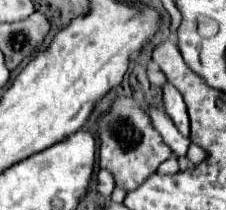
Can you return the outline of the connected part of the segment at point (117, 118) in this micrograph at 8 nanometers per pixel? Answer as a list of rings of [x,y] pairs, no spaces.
[[[118,98],[112,106],[112,110],[108,114],[104,114],[98,120],[98,134],[100,134],[100,168],[106,168],[114,174],[116,178],[116,186],[124,188],[124,190],[134,190],[140,186],[140,182],[144,182],[144,178],[148,178],[150,174],[156,172],[156,168],[168,160],[174,158],[174,152],[164,144],[164,140],[160,138],[160,134],[154,130],[152,120],[144,114],[144,110],[140,110],[132,98]]]

